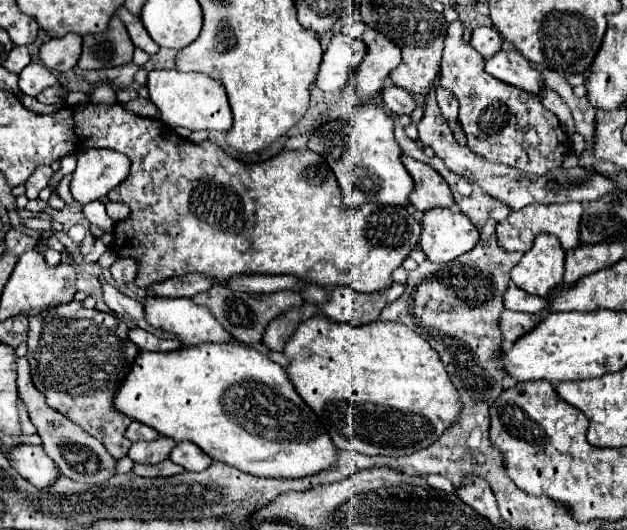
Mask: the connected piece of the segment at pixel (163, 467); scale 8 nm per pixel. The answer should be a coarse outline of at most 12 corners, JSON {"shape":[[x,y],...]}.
{"shape":[[170,459],[132,469],[140,477],[170,477],[184,471],[184,467]]}

